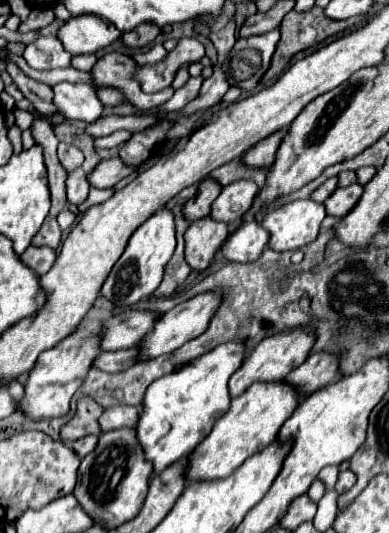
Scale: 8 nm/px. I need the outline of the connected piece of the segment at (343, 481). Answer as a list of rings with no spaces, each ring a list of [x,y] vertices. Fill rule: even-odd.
[[[342,471],[336,483],[336,491],[338,493],[346,493],[348,489],[352,489],[352,485],[356,483],[356,475],[352,471]]]

